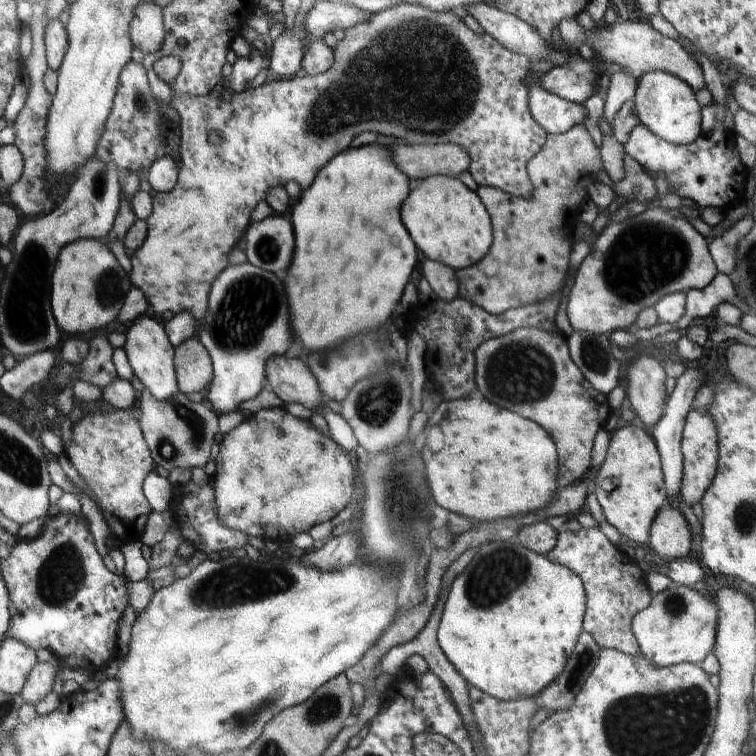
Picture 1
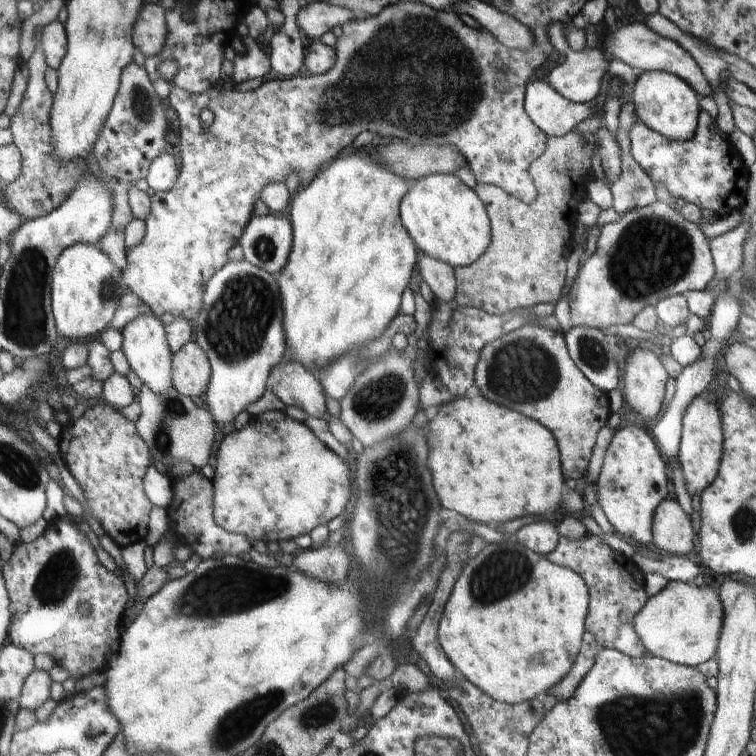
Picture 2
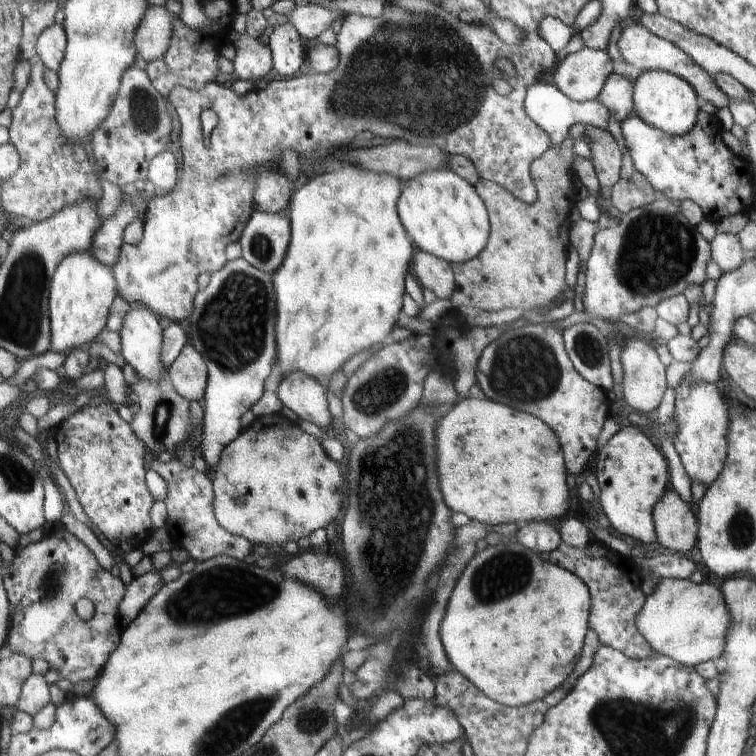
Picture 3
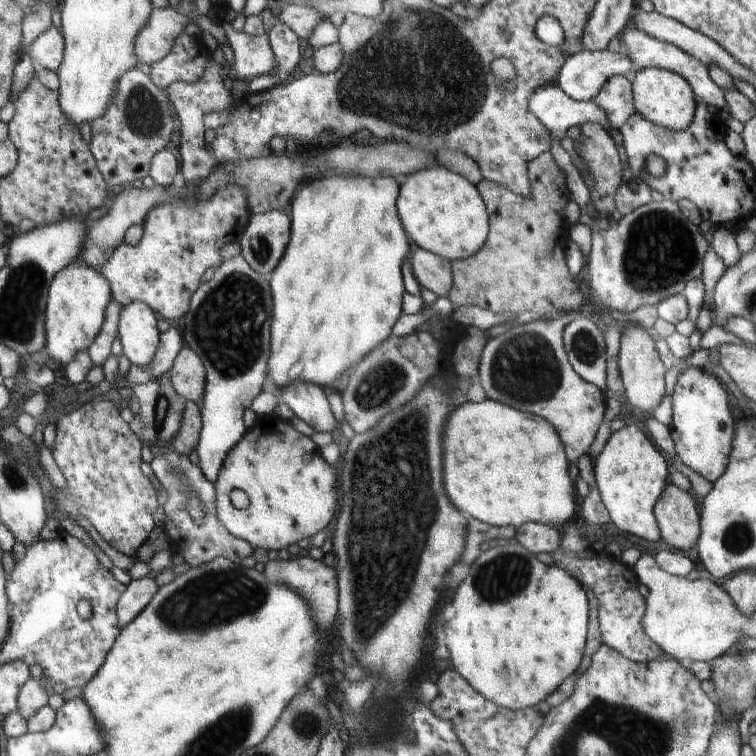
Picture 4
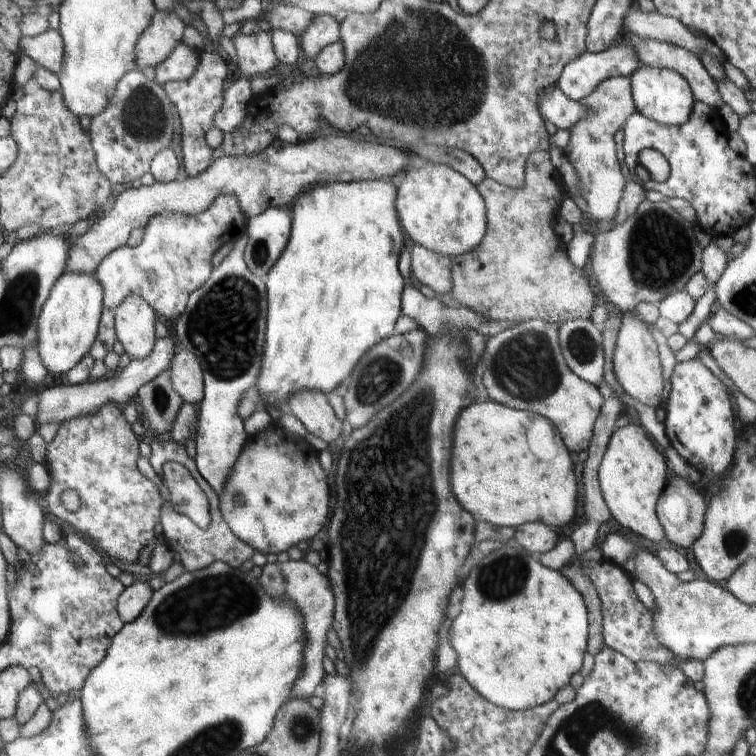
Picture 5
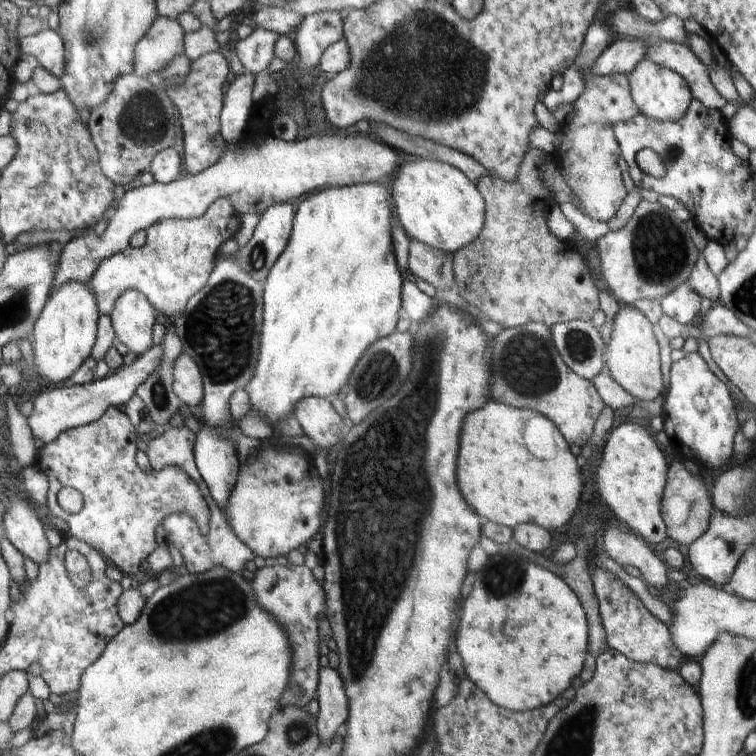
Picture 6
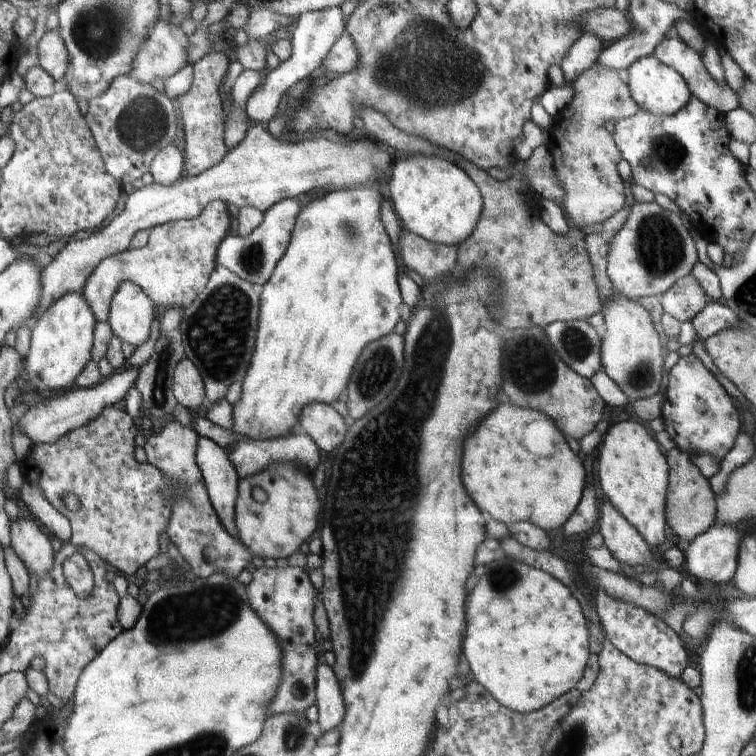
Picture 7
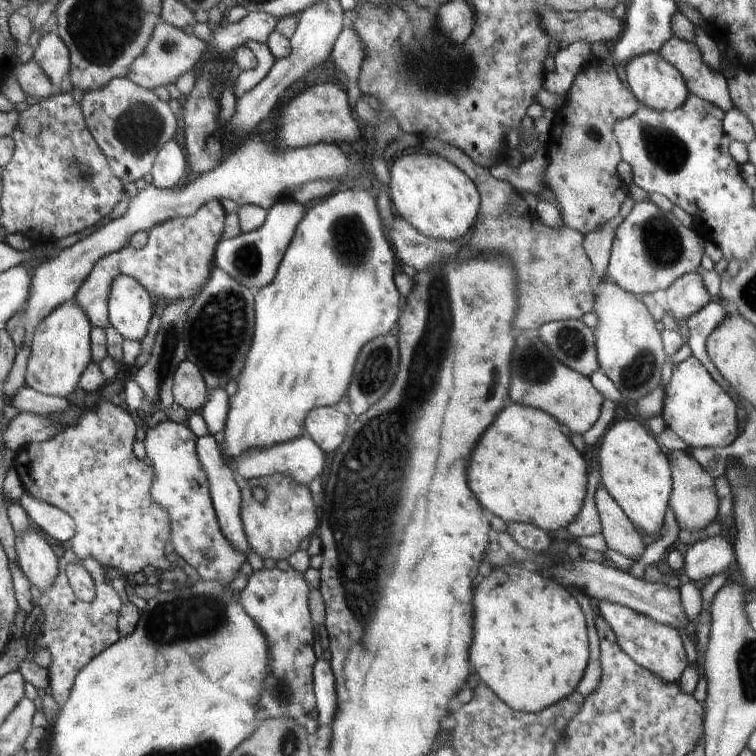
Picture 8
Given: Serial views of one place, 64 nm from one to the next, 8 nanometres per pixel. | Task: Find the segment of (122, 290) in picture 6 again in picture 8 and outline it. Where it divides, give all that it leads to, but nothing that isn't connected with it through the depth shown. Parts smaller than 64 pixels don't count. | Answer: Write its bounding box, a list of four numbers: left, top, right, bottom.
[76,200,227,329]

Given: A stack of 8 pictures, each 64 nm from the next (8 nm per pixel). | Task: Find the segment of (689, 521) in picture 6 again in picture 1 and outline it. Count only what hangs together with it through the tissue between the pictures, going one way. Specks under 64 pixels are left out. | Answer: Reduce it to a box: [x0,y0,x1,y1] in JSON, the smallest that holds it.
[649,508,690,561]

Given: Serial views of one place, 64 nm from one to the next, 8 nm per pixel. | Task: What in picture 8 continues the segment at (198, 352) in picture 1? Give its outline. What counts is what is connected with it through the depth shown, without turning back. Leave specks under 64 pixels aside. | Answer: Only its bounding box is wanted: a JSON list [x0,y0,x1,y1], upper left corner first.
[174,360,210,412]

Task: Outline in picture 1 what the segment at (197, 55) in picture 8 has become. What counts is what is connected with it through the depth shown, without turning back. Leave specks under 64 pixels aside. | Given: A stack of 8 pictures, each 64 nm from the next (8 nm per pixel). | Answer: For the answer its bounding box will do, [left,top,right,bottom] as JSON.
[130,1,165,54]

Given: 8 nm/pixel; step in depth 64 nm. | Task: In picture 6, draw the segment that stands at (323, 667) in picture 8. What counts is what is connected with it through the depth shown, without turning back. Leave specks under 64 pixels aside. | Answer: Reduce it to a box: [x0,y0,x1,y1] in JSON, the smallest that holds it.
[317,668,348,747]

